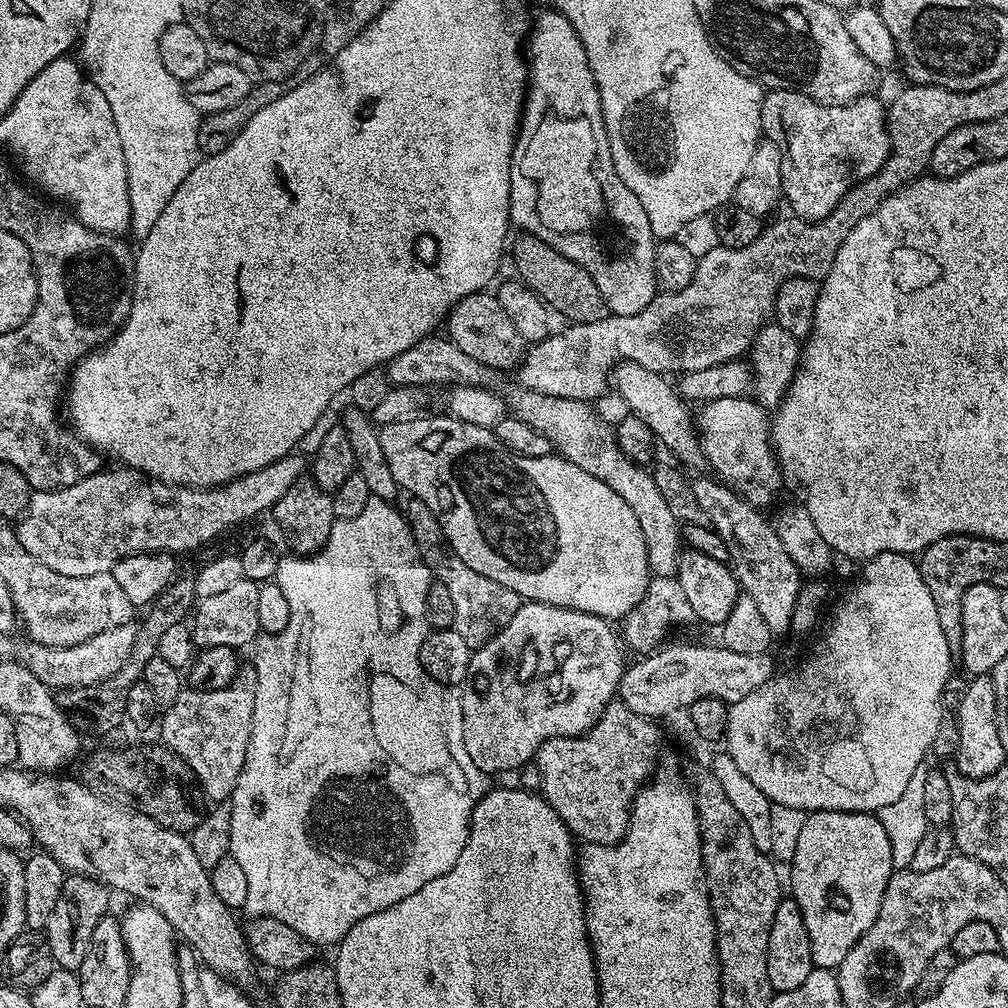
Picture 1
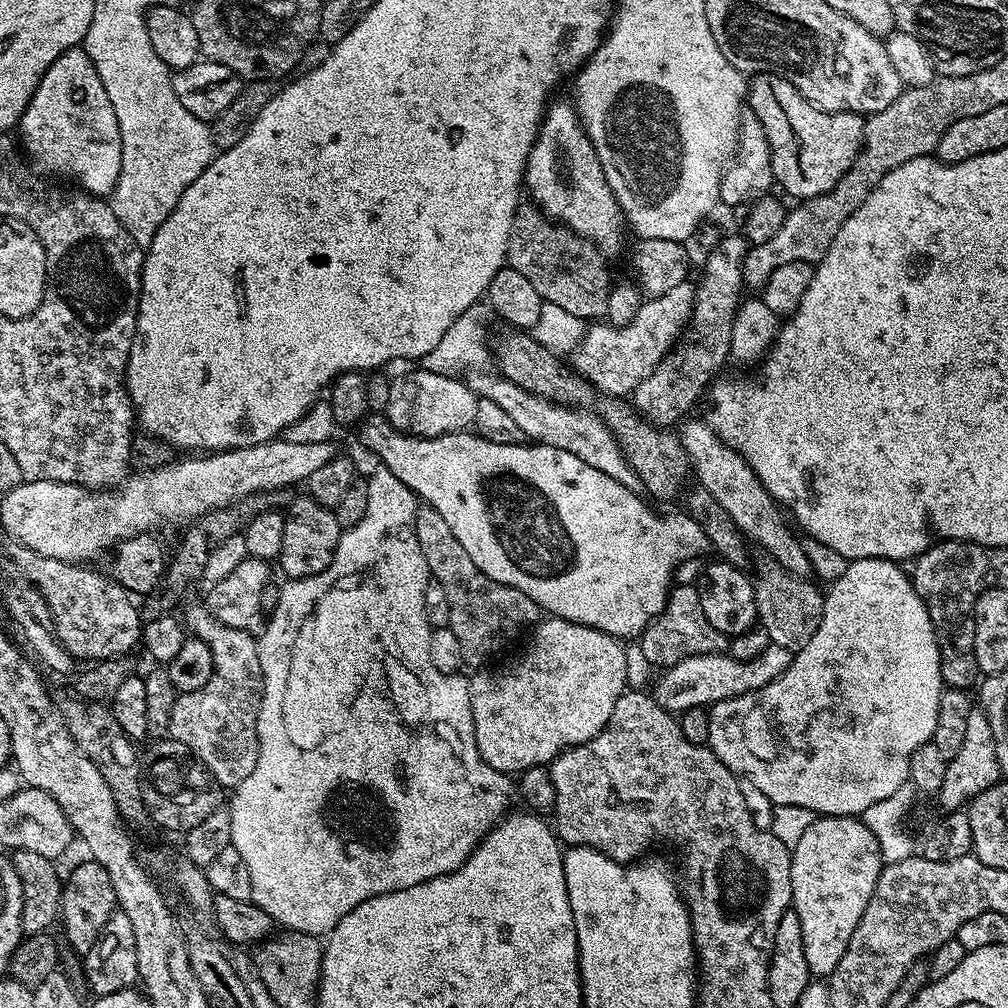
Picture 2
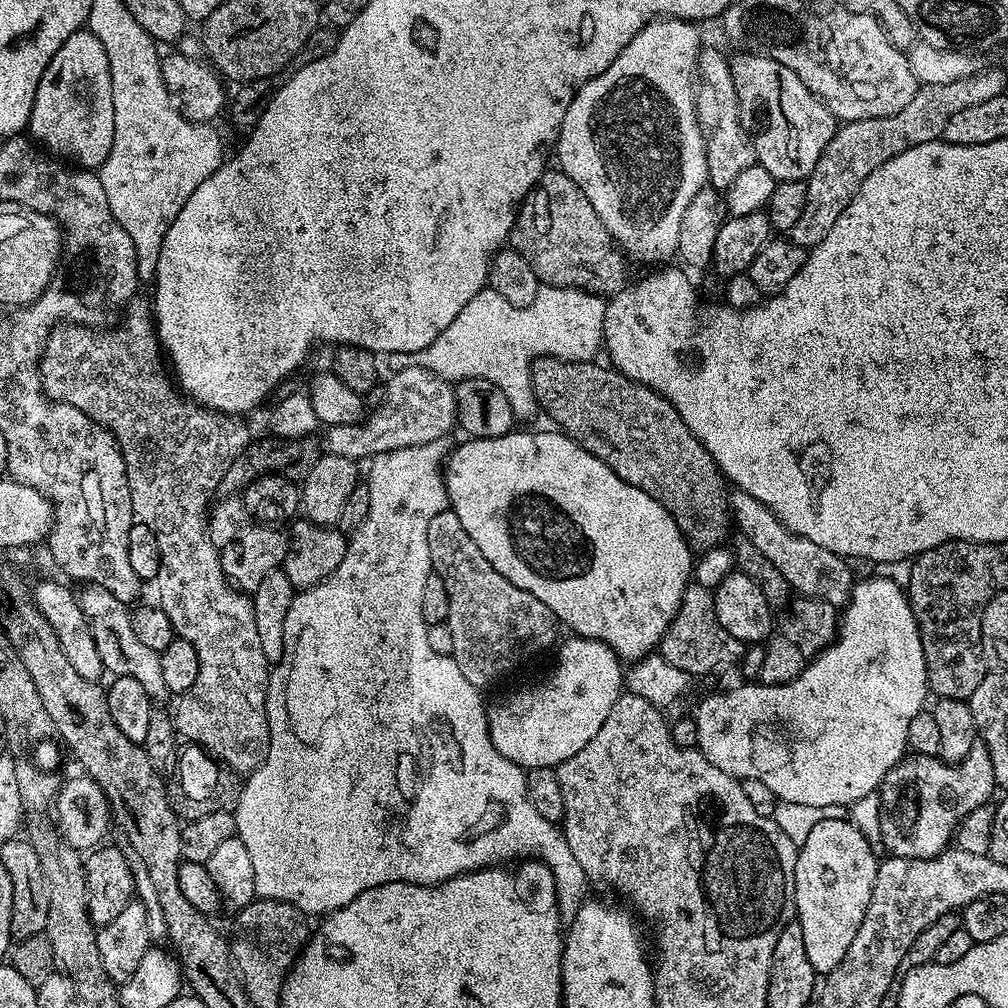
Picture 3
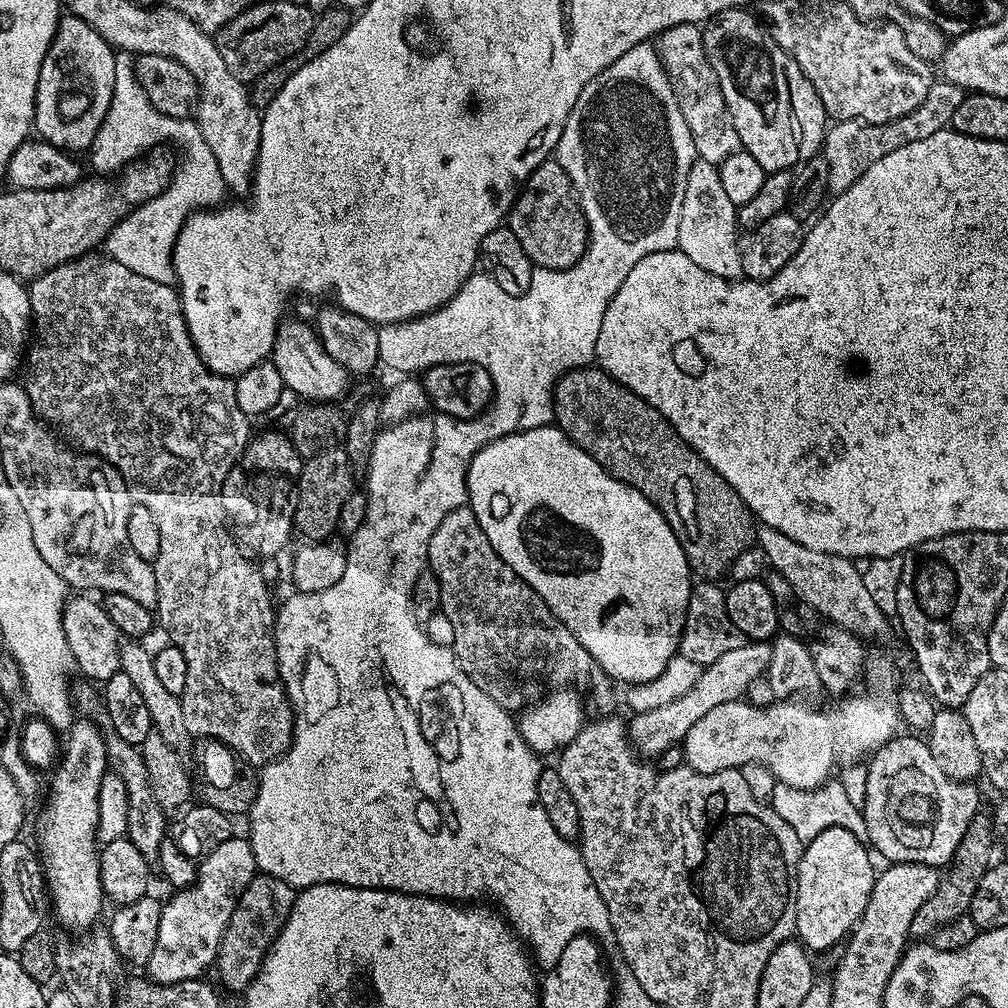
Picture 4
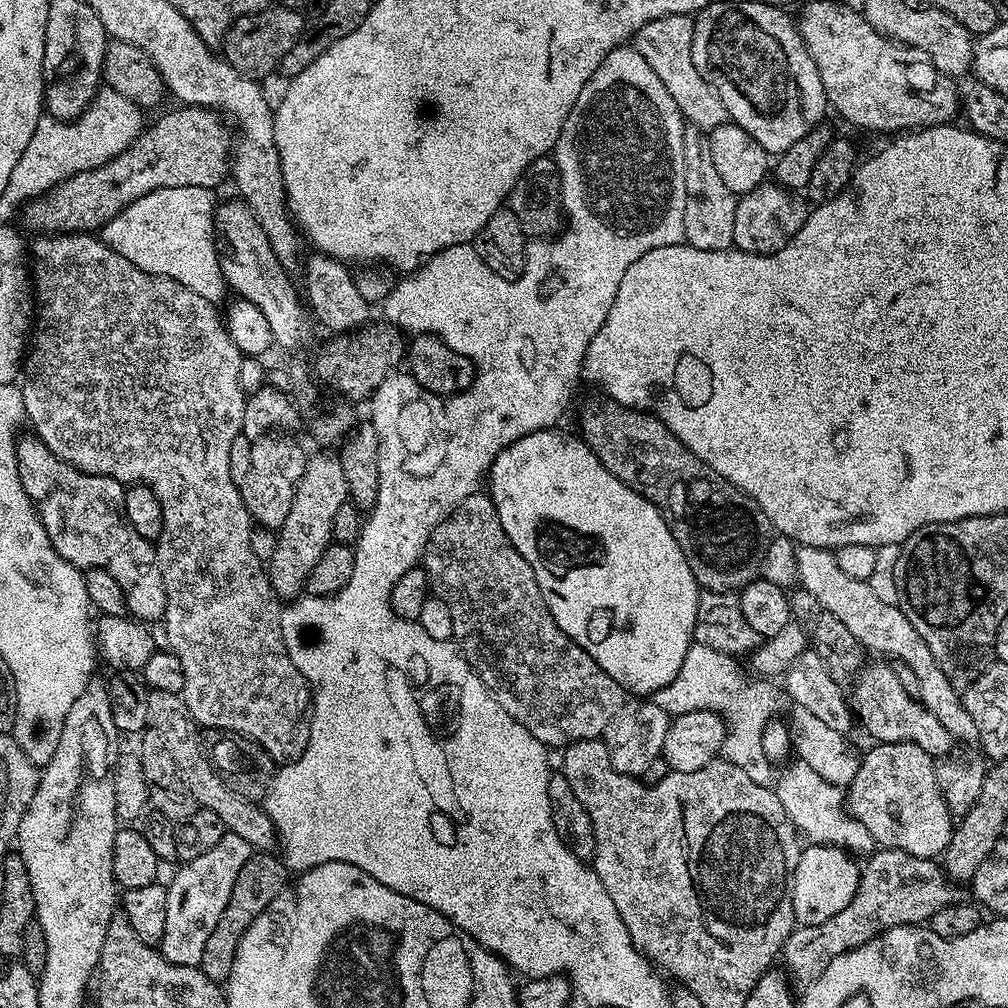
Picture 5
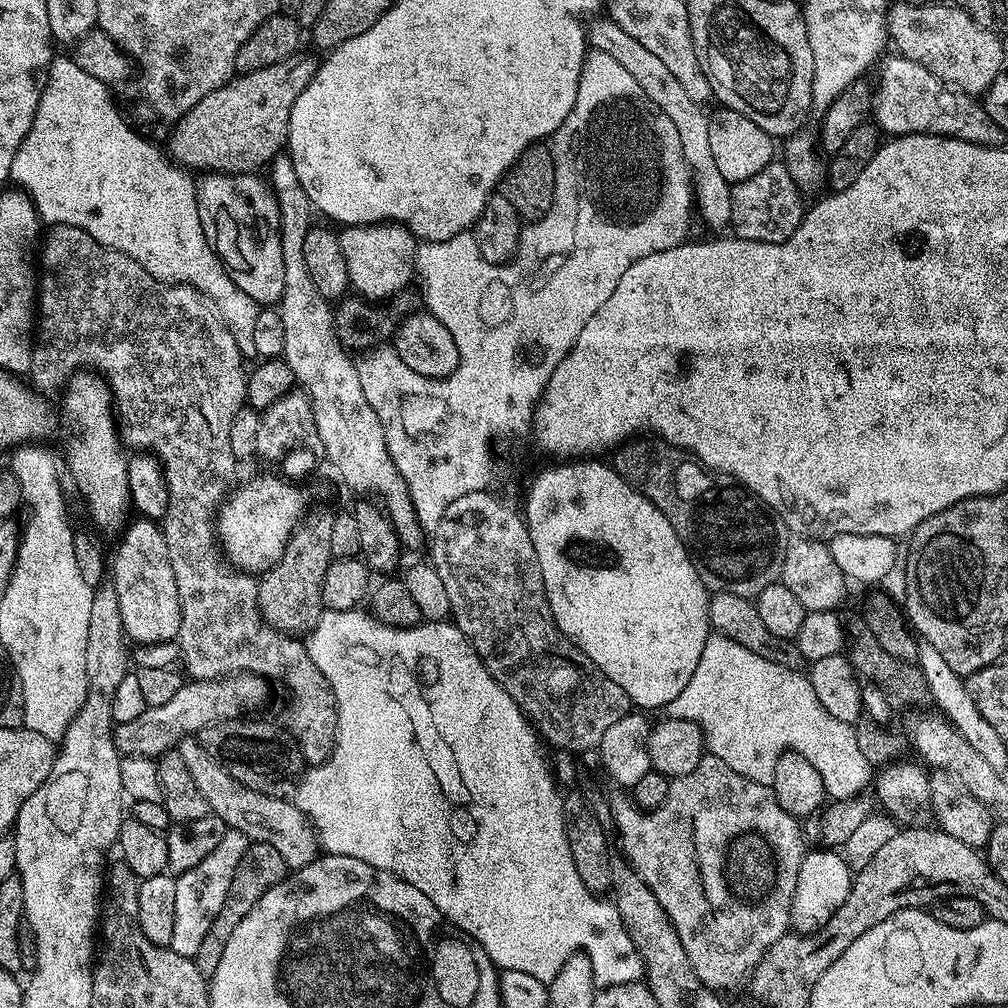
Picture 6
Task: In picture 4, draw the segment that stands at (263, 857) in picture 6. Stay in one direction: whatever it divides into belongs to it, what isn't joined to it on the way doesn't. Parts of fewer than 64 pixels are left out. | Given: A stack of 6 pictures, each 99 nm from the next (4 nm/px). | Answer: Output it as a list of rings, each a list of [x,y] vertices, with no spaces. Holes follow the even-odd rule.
[[[257,874],[250,886],[246,886],[216,951],[214,972],[220,975],[221,982],[230,991],[243,993],[258,974],[264,955],[288,920],[297,895],[297,889],[291,888],[286,882],[263,874]]]

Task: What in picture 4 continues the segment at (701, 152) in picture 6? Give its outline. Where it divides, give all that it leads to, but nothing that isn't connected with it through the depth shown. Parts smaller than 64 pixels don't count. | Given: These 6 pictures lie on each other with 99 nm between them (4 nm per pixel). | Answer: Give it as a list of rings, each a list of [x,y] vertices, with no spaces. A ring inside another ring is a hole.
[[[697,158],[686,177],[686,194],[682,194],[682,214],[678,214],[678,242],[676,248],[690,262],[702,266],[718,278],[739,280],[744,276],[738,243],[738,206],[730,200],[722,186],[719,167]]]

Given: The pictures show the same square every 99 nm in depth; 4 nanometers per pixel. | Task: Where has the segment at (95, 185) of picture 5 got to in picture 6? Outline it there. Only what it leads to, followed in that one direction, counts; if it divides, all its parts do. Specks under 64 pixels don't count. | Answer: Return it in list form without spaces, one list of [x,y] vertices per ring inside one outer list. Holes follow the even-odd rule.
[[[302,56],[281,67],[280,76],[272,76],[276,74],[270,68],[245,72],[206,94],[206,98],[202,98],[202,102],[198,102],[198,106],[194,106],[194,110],[187,112],[171,129],[167,155],[181,168],[201,168],[199,171],[204,174],[255,173],[260,170],[256,168],[263,169],[287,145],[290,110],[294,110],[298,94],[306,90],[316,73],[318,60]]]

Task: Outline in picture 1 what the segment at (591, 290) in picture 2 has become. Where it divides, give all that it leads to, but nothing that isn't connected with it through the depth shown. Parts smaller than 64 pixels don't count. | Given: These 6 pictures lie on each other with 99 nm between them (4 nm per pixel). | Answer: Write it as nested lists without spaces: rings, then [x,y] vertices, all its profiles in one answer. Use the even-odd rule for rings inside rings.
[[[520,234],[517,237],[516,245],[510,248],[510,256],[512,252],[516,259],[515,275],[529,290],[538,293],[553,313],[561,312],[568,319],[565,321],[572,324],[598,322],[603,316],[609,315],[602,294],[598,294],[598,286],[594,286],[594,278],[590,278],[582,266],[570,262],[570,258],[558,254],[558,250],[536,236]]]

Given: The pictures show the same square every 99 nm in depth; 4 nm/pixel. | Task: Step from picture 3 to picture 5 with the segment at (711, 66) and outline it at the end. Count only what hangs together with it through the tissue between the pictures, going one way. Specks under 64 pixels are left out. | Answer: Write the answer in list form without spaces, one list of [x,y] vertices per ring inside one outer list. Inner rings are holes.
[[[691,15],[663,16],[654,22],[646,22],[635,34],[634,46],[646,62],[650,62],[650,70],[662,78],[670,98],[678,106],[685,121],[705,130],[716,128],[728,120],[728,112],[722,106],[722,98],[698,74],[692,57],[692,43],[694,42],[694,26]]]

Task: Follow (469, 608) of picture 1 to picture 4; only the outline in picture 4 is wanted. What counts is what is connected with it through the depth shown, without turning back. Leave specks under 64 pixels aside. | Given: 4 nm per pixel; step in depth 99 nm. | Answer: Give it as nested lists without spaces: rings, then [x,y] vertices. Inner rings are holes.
[[[471,507],[455,508],[450,510],[450,514],[446,514],[446,518],[442,518],[442,522],[438,526],[438,530],[434,530],[434,534],[428,543],[428,562],[427,567],[438,578],[440,589],[442,590],[442,598],[440,599],[440,607],[442,616],[448,619],[448,624],[452,627],[452,641],[450,647],[456,653],[456,661],[462,666],[462,670],[474,682],[474,686],[478,686],[478,690],[482,690],[482,694],[486,694],[490,698],[494,698],[494,702],[498,702],[498,706],[507,708],[509,712],[516,714],[521,710],[529,707],[533,702],[539,701],[549,690],[555,689],[557,686],[578,686],[576,684],[592,684],[592,704],[590,700],[590,708],[596,711],[601,717],[613,715],[616,700],[618,704],[618,692],[615,692],[614,681],[611,676],[605,674],[600,669],[598,662],[594,662],[594,658],[582,646],[582,642],[578,642],[578,638],[574,638],[574,634],[570,634],[570,630],[566,630],[566,626],[556,615],[550,610],[550,606],[546,606],[546,602],[542,602],[540,595],[533,590],[526,582],[522,582],[522,578],[518,578],[518,574],[514,574],[514,570],[510,570],[510,566],[506,566],[506,562],[502,562],[502,558],[494,550],[494,546],[490,546],[490,538],[486,538],[486,534],[482,530],[482,526],[478,524],[478,518],[473,514]]]

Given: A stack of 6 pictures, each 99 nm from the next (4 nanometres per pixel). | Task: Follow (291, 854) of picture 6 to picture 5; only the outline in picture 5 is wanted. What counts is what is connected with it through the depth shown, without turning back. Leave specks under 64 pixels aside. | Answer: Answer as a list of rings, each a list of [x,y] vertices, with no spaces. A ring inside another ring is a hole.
[[[149,691],[148,722],[151,727],[158,730],[158,734],[162,734],[166,742],[166,751],[174,757],[174,766],[178,766],[178,774],[186,790],[190,790],[199,807],[214,810],[214,814],[222,818],[225,829],[238,834],[238,838],[246,838],[246,842],[250,842],[253,850],[272,850],[277,847],[276,827],[264,813],[263,807],[246,798],[243,792],[237,792],[213,768],[206,744],[200,741],[202,729],[188,712],[183,695]]]

